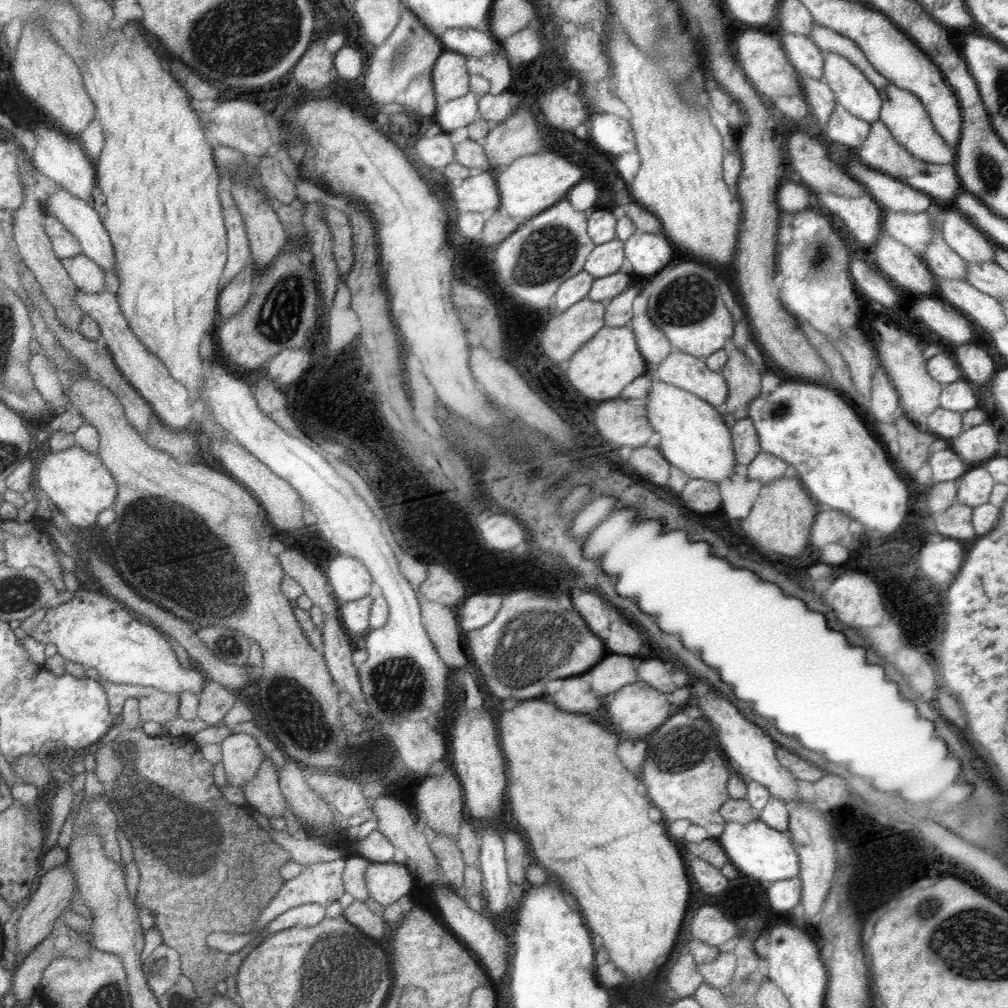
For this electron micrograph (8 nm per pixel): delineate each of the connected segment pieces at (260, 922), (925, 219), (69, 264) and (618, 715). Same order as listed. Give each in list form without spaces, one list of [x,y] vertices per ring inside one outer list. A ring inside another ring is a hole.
[[[333,860],[333,862],[321,862],[321,864],[309,864],[303,868],[303,872],[293,878],[283,882],[281,890],[277,892],[277,896],[269,902],[269,906],[261,912],[261,916],[255,922],[255,928],[265,928],[271,920],[275,920],[279,914],[283,914],[285,910],[293,908],[293,906],[301,906],[301,904],[319,904],[323,908],[329,908],[331,904],[339,902],[339,898],[345,894],[341,876],[345,870],[345,860]]]
[[[893,212],[883,214],[883,232],[911,248],[917,256],[923,254],[927,242],[935,234],[935,222],[927,212]]]
[[[79,254],[73,258],[63,258],[61,260],[65,272],[69,274],[69,278],[73,280],[73,284],[77,286],[79,292],[87,292],[87,294],[101,294],[105,292],[105,270],[101,266],[97,266],[93,260],[89,260],[87,256]]]
[[[645,682],[619,688],[607,704],[607,710],[613,724],[633,734],[649,734],[671,718],[665,694],[653,690]]]

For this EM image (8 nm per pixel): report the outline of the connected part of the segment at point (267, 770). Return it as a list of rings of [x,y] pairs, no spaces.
[[[265,756],[255,778],[243,784],[241,788],[245,792],[249,810],[257,810],[261,816],[267,816],[267,818],[283,816],[287,804],[279,788],[279,772],[275,772],[275,768]]]

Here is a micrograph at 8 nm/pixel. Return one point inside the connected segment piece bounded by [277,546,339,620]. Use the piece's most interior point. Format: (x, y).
(315, 585)

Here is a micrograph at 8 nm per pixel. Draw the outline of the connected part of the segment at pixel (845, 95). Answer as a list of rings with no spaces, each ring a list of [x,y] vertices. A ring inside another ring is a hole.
[[[823,52],[823,80],[835,94],[837,104],[841,104],[845,110],[869,124],[879,120],[883,104],[881,94],[863,76],[863,72],[853,66],[853,62],[841,58],[839,54]]]

